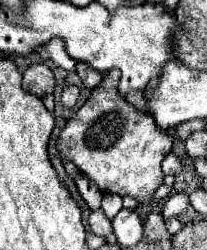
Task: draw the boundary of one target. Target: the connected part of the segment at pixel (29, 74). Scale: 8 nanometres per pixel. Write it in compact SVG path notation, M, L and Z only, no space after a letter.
M30 65L24 71L24 79L22 79L22 89L36 95L36 97L44 97L48 93L54 91L54 75L46 65Z

